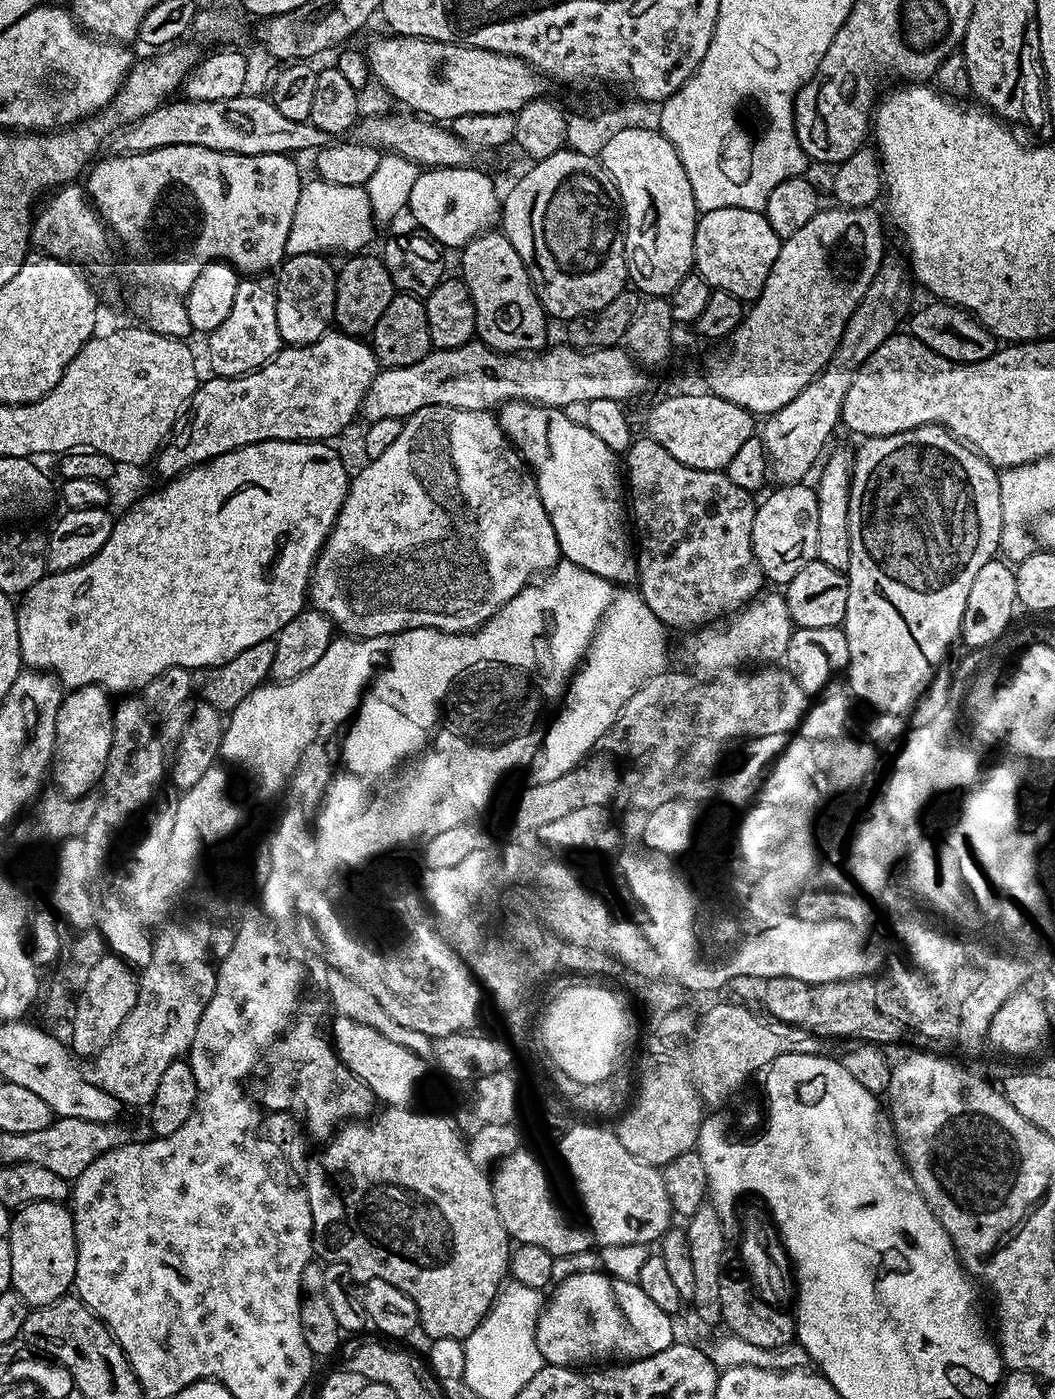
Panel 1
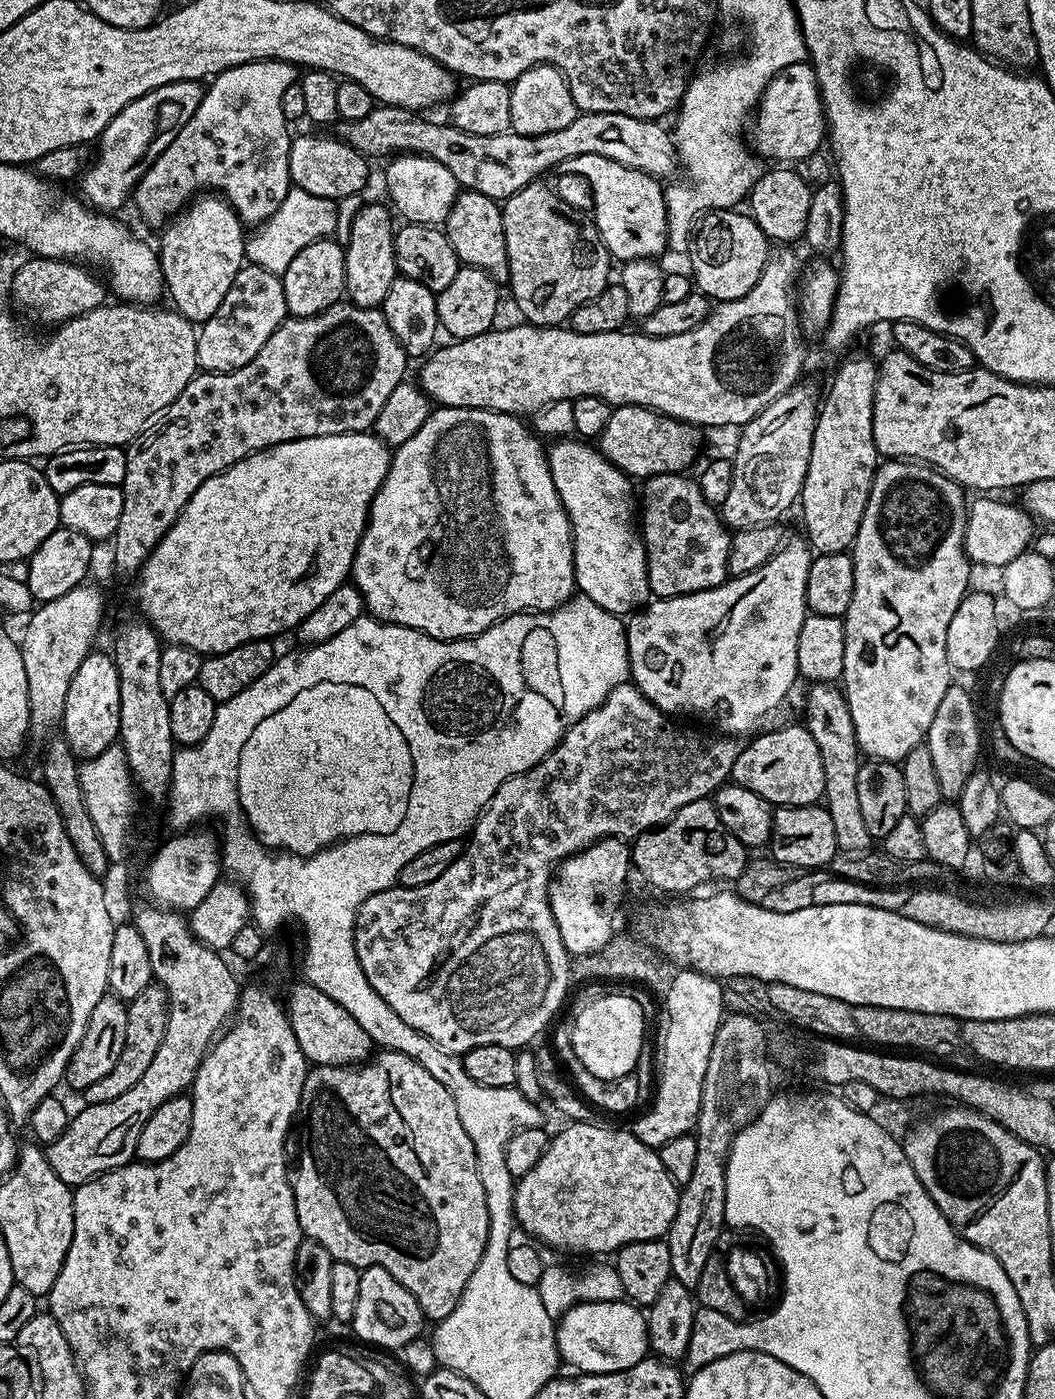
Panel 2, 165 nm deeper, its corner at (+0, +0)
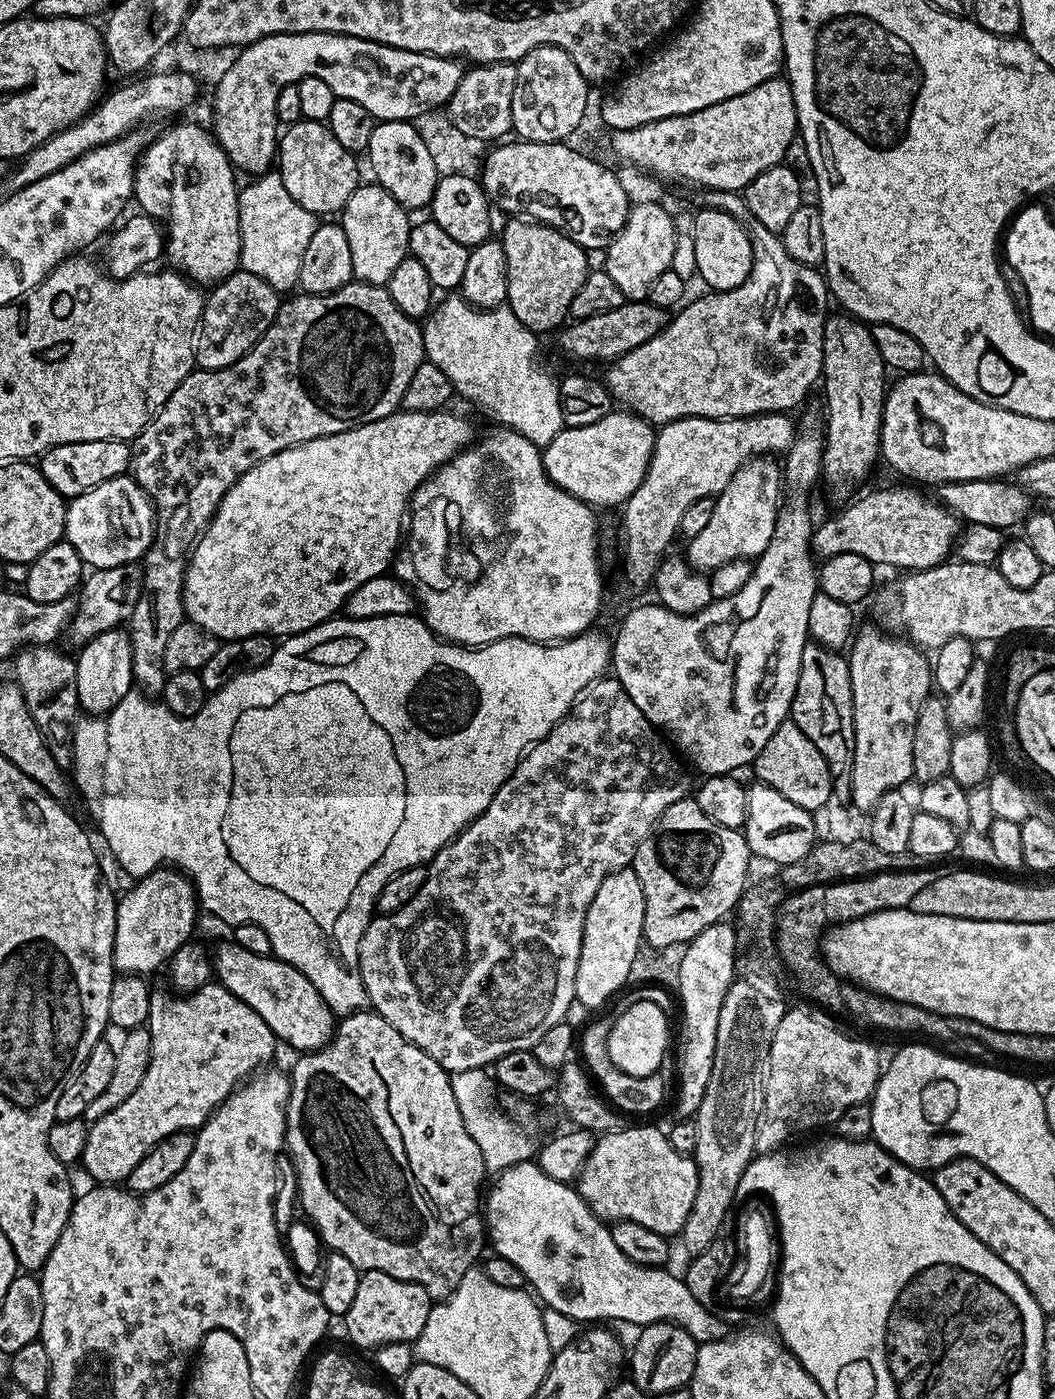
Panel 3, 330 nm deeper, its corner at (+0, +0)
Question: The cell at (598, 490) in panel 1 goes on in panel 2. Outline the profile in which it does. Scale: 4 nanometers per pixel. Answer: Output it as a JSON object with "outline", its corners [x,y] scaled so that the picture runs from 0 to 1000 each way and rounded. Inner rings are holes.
{"outline":[[[531,313],[524,320],[518,321],[521,339],[533,356],[533,362],[538,366],[542,375],[542,392],[544,393],[544,407],[549,425],[567,430],[571,436],[580,437],[591,442],[615,431],[618,422],[614,415],[614,402],[610,395],[610,387],[608,378],[605,377],[605,357],[599,355],[599,346],[591,337],[582,333],[570,325],[568,321],[550,313]]]}

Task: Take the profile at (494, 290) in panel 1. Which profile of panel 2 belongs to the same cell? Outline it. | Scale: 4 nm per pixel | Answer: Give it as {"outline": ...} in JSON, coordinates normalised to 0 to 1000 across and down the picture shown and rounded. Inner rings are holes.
{"outline":[[[437,137],[436,139],[432,141],[430,147],[427,147],[427,153],[421,157],[419,164],[425,169],[427,176],[430,176],[430,182],[436,186],[437,189],[461,193],[461,196],[464,196],[472,202],[481,201],[480,167],[476,162],[476,149],[471,144],[464,142],[461,139]]]}

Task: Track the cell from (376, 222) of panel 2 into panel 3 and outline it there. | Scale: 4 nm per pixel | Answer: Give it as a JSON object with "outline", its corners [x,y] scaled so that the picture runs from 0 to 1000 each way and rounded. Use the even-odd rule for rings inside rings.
{"outline":[[[345,130],[336,136],[336,139],[332,139],[320,159],[328,164],[332,185],[336,187],[334,197],[340,202],[367,204],[377,187],[388,182],[387,171],[391,160],[387,154],[383,148],[361,132]]]}

